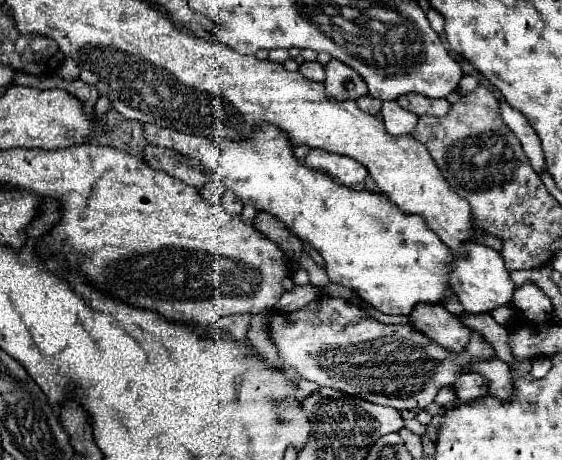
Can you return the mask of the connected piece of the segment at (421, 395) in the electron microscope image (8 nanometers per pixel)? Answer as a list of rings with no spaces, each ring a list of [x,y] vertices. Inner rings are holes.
[[[325,296],[297,312],[277,312],[269,332],[277,346],[279,360],[295,368],[301,378],[397,410],[425,408],[441,388],[449,386],[465,372],[463,364],[483,362],[493,356],[493,346],[477,332],[471,334],[477,338],[471,338],[469,350],[453,354],[413,328],[403,328],[403,336],[401,328],[395,328],[397,332],[385,332],[385,324],[367,318],[361,306],[343,298]]]

